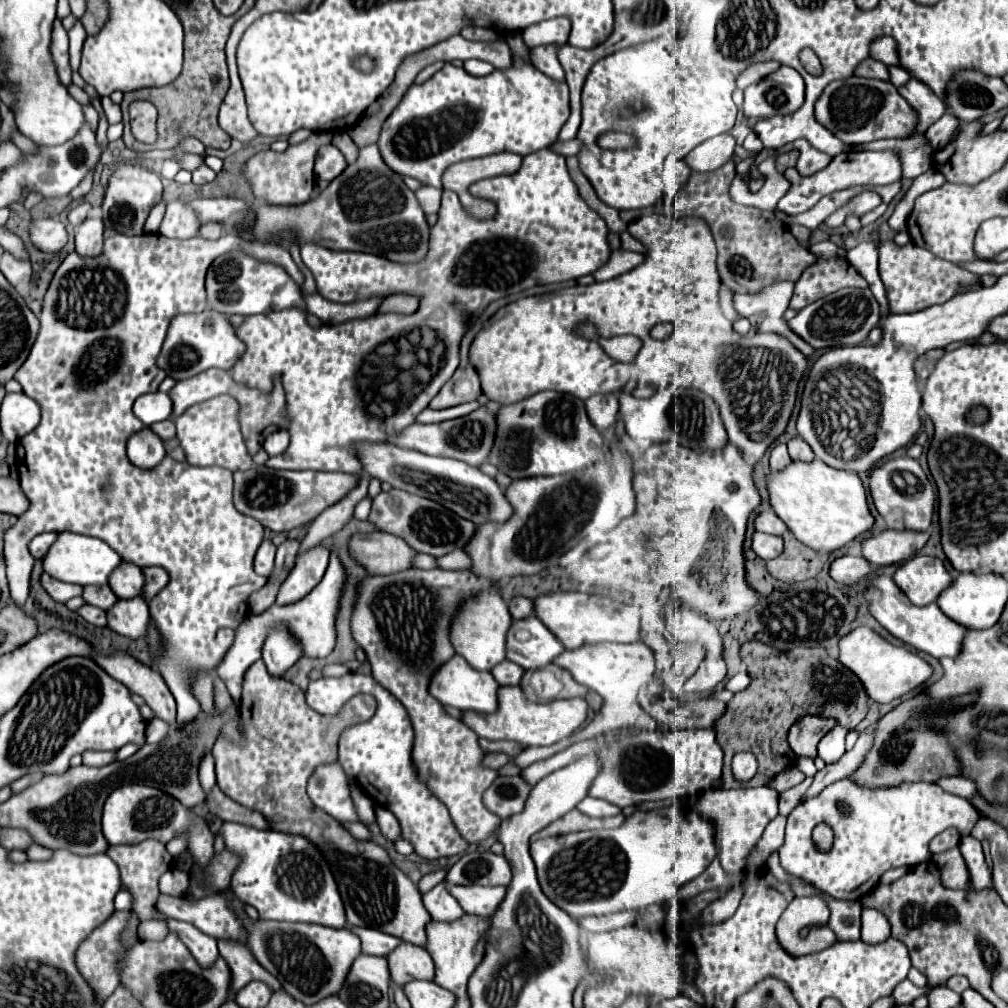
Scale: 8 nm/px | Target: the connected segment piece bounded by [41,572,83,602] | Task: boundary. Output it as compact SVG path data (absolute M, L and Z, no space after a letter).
M43 572L43 576L41 576L41 584L43 584L43 588L47 590L47 594L49 594L55 602L67 602L69 598L83 594L83 586L55 580L55 578L51 578L51 576L45 574L45 572Z

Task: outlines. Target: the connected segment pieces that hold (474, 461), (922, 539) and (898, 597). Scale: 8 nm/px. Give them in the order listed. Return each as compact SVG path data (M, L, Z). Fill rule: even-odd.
M481 406L475 412L471 412L469 416L439 422L439 424L417 424L415 422L409 428L405 428L405 432L401 432L401 436L395 436L391 442L401 448L417 450L417 452L423 452L429 456L447 456L447 458L463 460L471 466L481 466L489 458L495 436L497 436L497 414L493 414L485 406Z
M885 530L867 538L863 546L863 556L873 566L891 566L913 558L929 540L927 532L913 532L913 530Z
M871 576L871 586L879 588L883 592L883 598L879 602L873 602L869 612L895 638L903 640L905 644L913 646L915 650L931 654L933 658L957 658L961 654L963 638L969 630L965 626L957 624L955 620L951 620L949 616L945 616L937 604L917 608L915 604L909 602L905 592L901 592L901 588L897 584L893 584L893 578L889 578L889 576Z

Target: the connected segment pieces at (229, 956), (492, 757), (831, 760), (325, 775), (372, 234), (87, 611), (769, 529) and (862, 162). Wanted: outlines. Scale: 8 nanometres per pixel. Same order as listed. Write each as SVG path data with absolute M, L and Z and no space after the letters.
M219 940L219 948L231 970L231 990L227 1000L235 1000L235 994L251 980L265 980L271 990L281 988L281 984L277 984L277 980L273 980L273 976L269 976L269 972L265 972L261 964L257 964L251 952L245 952L245 948L241 948L241 944L229 944L229 940Z
M491 752L491 754L487 754L487 756L485 756L485 760L483 760L483 764L485 764L485 766L495 768L495 770L503 768L507 762L511 762L511 758L509 758L507 754L503 754L503 752Z
M833 728L833 732L829 732L821 744L819 744L819 758L825 762L825 764L835 764L839 762L839 758L845 754L845 734L847 734L847 728Z
M337 762L317 768L309 780L307 794L317 808L333 816L337 822L359 822L355 804L349 796L347 776L341 772L341 766Z
M363 146L359 152L359 160L347 166L345 172L337 176L337 180L333 180L315 200L309 200L301 206L289 206L289 208L261 204L261 206L255 206L255 216L257 216L255 238L259 240L273 240L273 236L277 234L277 230L273 228L281 228L281 234L283 234L281 242L291 240L295 234L299 242L315 242L331 250L369 252L369 254L383 256L391 262L401 262L401 264L421 262L429 252L429 230L431 228L425 220L425 214L419 202L415 200L415 194L405 186L403 178L399 174L393 174L389 166L385 166L383 170L383 160L381 160L377 146Z
M85 604L79 608L79 614L93 626L107 626L107 614L105 614L105 610L101 610L97 606Z
M765 510L765 512L761 512L755 518L755 530L781 536L783 532L787 532L787 526L785 526L785 522L773 510Z
M878 150L878 151L847 151L845 154L835 156L829 166L825 166L823 170L811 174L811 176L799 176L799 172L795 168L789 168L785 172L785 176L791 182L789 192L779 200L777 210L795 216L801 212L811 210L817 200L821 200L827 192L835 192L835 190L843 190L849 186L864 185L877 186L893 183L902 177L902 168L899 157L894 150Z

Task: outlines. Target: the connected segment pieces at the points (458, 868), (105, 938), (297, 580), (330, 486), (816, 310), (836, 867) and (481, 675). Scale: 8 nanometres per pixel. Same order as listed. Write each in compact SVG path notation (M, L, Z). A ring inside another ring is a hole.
M469 852L451 866L445 880L459 886L507 886L511 878L511 866L505 856L493 852Z
M113 912L111 918L107 918L101 926L97 926L91 936L87 936L87 940L81 942L81 946L75 952L75 962L79 972L83 974L83 978L87 980L87 984L91 986L97 1004L105 1004L105 1000L115 992L115 988L119 986L119 976L117 976L117 960L121 960L121 952L125 952L125 948L119 942L119 936L125 928L129 920L129 912Z
M317 544L315 548L297 554L295 568L289 572L289 576L279 588L277 604L291 604L307 596L321 582L327 562L329 562L329 548L323 544Z
M253 466L245 472L235 472L235 490L233 502L235 508L259 520L265 528L273 532L289 532L311 520L315 520L325 508L339 502L349 490L357 484L359 476L345 472L291 472L291 470L273 470L265 466Z
M843 288L799 310L799 314L793 320L789 320L789 326L793 328L793 332L803 336L803 340L807 340L813 348L825 350L845 344L861 344L871 332L871 328L879 322L879 318L881 308L869 288Z
M845 778L789 814L785 844L781 846L781 866L837 900L859 900L877 886L885 870L930 860L929 842L939 832L955 826L961 834L969 834L977 820L979 814L967 800L945 792L937 784L917 782L903 784L901 788L883 788L881 792L865 790ZM839 804L845 804L849 812L843 814ZM819 822L827 822L835 832L835 842L827 852L819 852L811 838L811 830Z
M455 656L453 660L449 660L449 664L445 664L445 668L441 668L441 672L437 672L437 676L433 676L433 684L429 686L429 692L433 692L433 696L443 704L459 708L463 712L475 710L481 714L493 714L499 708L497 688L499 684L489 672L477 672L465 662L463 656Z

